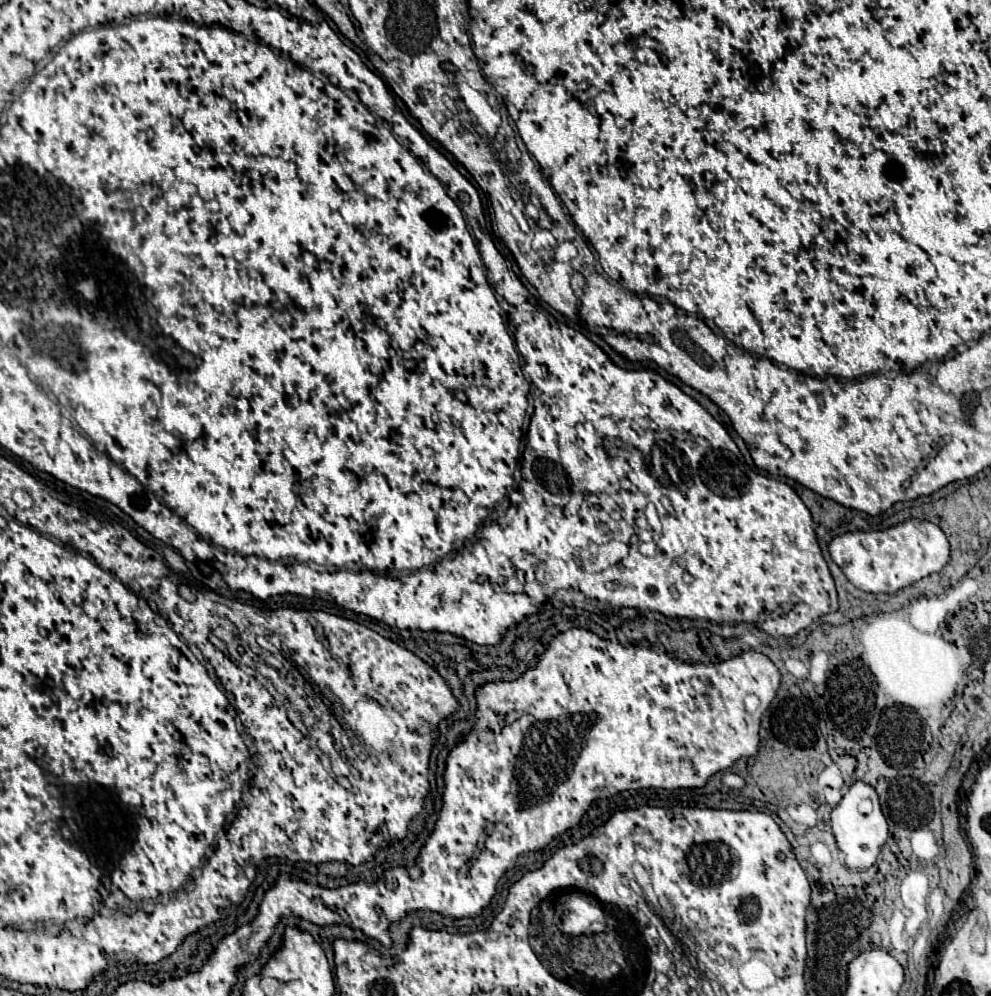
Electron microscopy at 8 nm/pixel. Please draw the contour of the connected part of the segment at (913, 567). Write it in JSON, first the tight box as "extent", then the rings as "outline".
{"extent":[829,520,949,594],"outline":[[[907,520],[881,532],[847,532],[843,536],[837,536],[829,544],[829,554],[833,562],[843,570],[847,580],[859,590],[871,594],[895,594],[921,578],[941,572],[943,566],[949,562],[949,542],[937,524],[931,524],[927,520]]]}

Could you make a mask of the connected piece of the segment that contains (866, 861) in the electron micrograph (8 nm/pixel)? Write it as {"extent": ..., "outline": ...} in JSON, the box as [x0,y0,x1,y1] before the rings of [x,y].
{"extent":[831,782,887,872],"outline":[[[855,782],[849,788],[849,792],[845,792],[841,802],[833,808],[831,830],[833,830],[833,836],[837,840],[839,850],[843,852],[845,868],[851,872],[869,870],[877,862],[877,858],[887,842],[887,822],[885,822],[885,816],[881,812],[881,806],[879,806],[877,792],[869,784]]]}

